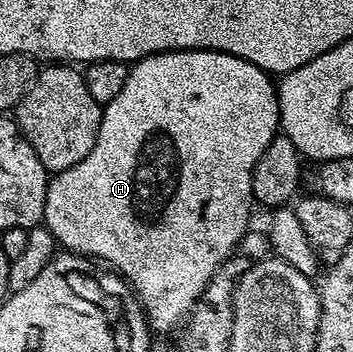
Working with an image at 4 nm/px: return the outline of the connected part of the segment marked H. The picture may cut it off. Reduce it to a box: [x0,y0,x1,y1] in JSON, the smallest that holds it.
[43,48,281,333]

